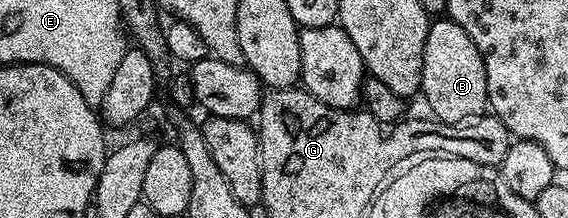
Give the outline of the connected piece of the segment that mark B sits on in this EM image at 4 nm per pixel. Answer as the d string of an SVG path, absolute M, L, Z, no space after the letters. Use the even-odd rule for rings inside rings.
M450 18L432 19L431 28L427 31L421 66L421 96L427 99L427 104L431 107L430 115L444 124L459 124L462 120L473 120L488 111L485 62L477 46L473 46L473 38L469 38L469 34L465 34L465 30L461 30L461 26L457 26L457 22Z

